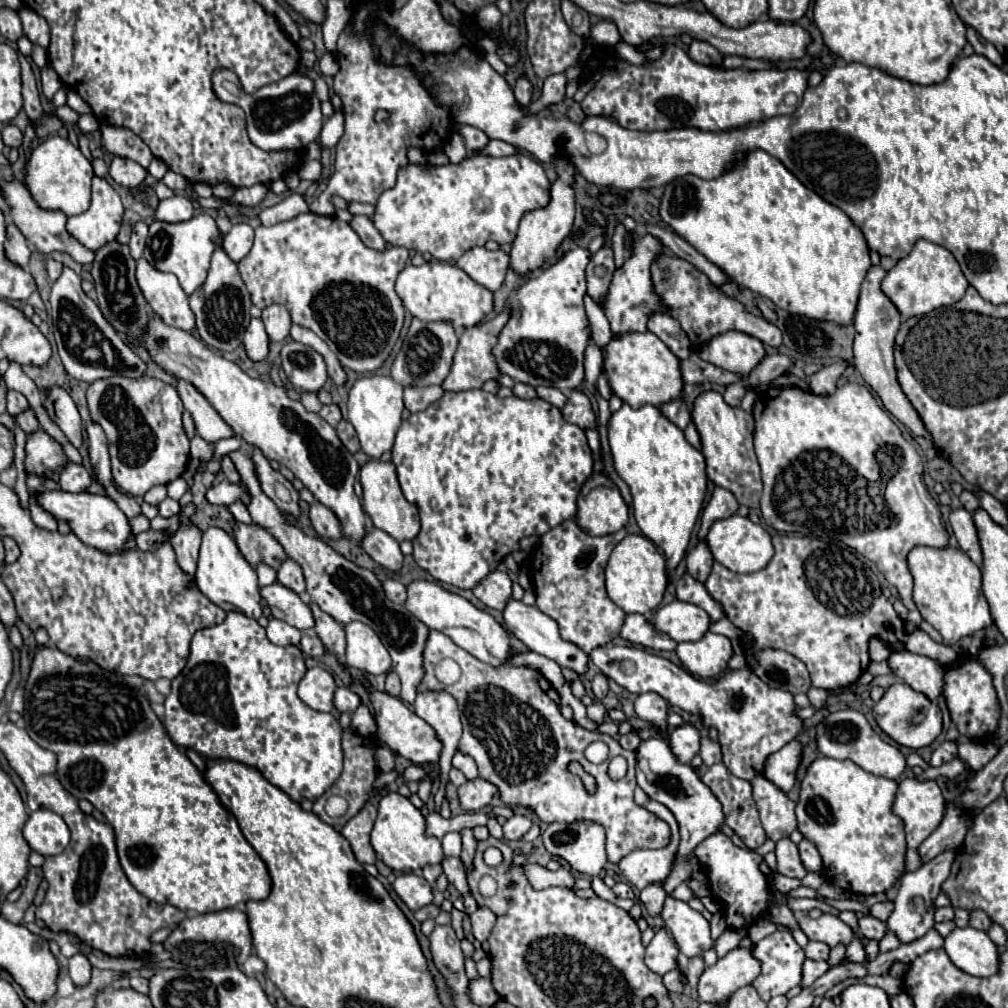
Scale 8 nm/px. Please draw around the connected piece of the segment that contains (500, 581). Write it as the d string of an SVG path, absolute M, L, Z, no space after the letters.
M494 570L474 588L474 596L482 600L486 606L502 610L508 598L512 596L512 580L506 572Z

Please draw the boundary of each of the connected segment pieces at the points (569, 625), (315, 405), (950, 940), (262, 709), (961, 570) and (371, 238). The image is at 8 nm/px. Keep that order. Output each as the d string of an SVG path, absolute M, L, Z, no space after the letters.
M570 518L542 534L530 556L534 562L532 586L536 592L536 608L558 622L562 640L576 644L586 654L612 642L624 624L626 612L618 608L606 594L604 568L610 552L626 534L626 528L622 528L608 536L590 536L578 528L574 518Z
M300 392L300 400L304 404L304 408L308 408L310 412L318 412L322 408L320 400L316 394L310 394L310 392Z
M954 928L944 938L944 950L952 964L970 976L992 976L998 972L996 944L976 928Z
M230 612L226 616L226 620L218 626L212 628L202 628L194 634L192 638L192 646L190 646L190 658L184 666L184 670L172 680L172 692L166 696L164 706L166 706L166 714L164 714L164 726L166 732L170 736L170 740L178 746L178 748L190 748L196 750L200 756L206 756L210 760L234 760L246 766L256 768L270 784L274 784L276 788L280 788L282 792L286 792L294 802L302 802L302 800L310 800L314 802L316 798L320 798L342 774L342 726L340 722L332 716L332 714L324 714L324 712L316 712L312 708L308 708L300 698L298 698L298 684L302 680L306 672L306 664L304 664L304 656L296 646L276 646L266 638L266 630L252 618L246 618L240 612Z
M916 546L908 554L908 568L914 578L912 600L922 618L930 622L942 636L946 646L956 644L960 638L974 634L992 624L988 602L982 594L980 568L958 548L932 548Z
M354 216L350 220L350 226L368 248L374 248L374 250L384 250L386 248L384 238L380 236L380 232L376 232L376 228L374 228L374 224L368 216Z

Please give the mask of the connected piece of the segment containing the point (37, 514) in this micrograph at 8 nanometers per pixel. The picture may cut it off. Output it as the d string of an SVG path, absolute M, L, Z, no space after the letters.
M30 498L30 516L32 516L32 520L34 520L34 524L36 524L38 528L44 528L44 530L56 532L58 522L56 522L52 516L48 516L48 512L44 512L44 510L36 504L34 498Z

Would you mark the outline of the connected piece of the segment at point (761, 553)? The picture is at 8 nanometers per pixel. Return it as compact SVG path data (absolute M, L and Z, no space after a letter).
M738 514L724 518L724 520L716 520L708 530L706 544L708 544L716 562L720 562L728 570L740 572L740 574L758 572L760 568L766 568L766 564L768 564L768 560L772 558L772 552L774 552L770 534L760 524L754 524L748 518L742 518Z

